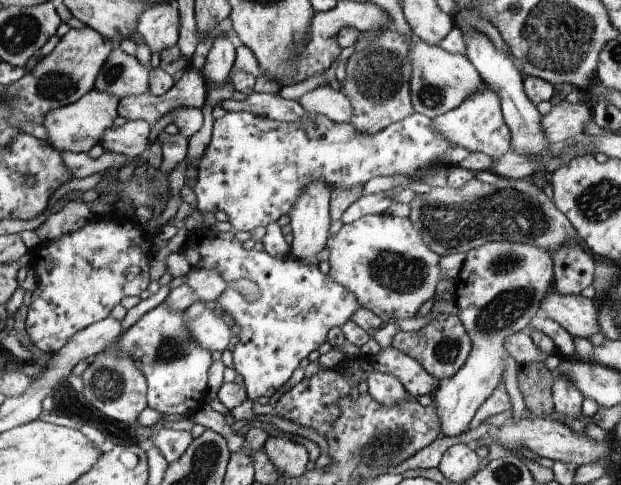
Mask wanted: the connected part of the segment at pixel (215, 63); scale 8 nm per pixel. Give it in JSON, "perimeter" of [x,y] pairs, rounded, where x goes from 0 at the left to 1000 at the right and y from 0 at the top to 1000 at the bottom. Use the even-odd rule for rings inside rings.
{"perimeter":[[[366,70],[353,72],[349,85],[343,85],[343,97],[324,142],[324,151],[340,173],[366,167],[378,126],[378,101]]]}

